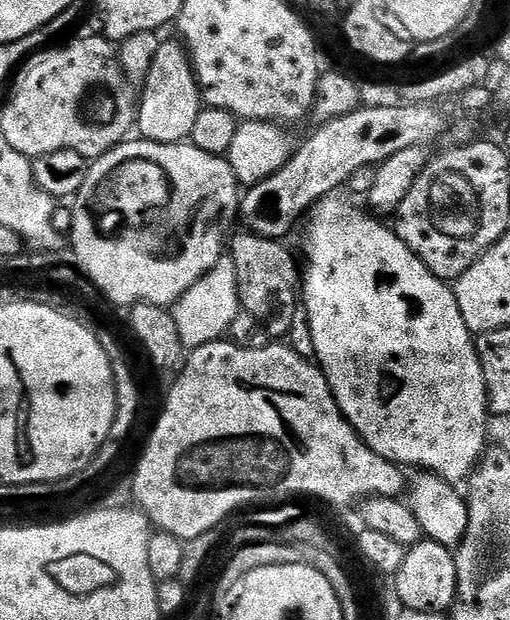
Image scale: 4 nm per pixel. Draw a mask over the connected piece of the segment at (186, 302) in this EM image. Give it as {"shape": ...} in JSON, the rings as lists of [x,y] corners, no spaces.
{"shape":[[[224,254],[213,266],[213,270],[183,294],[171,311],[184,349],[200,348],[203,344],[224,339],[228,335],[227,331],[230,330],[231,323],[241,316],[237,270],[233,266],[231,256]]]}

